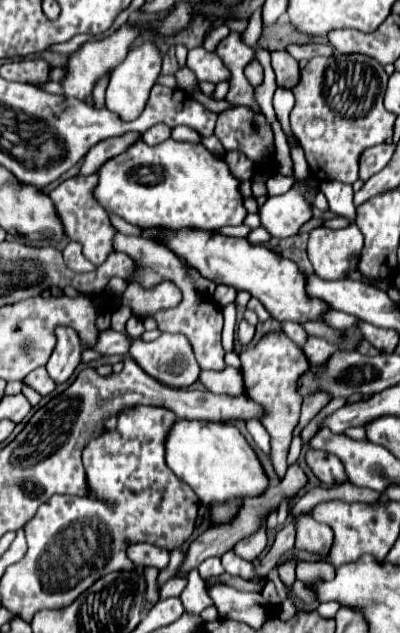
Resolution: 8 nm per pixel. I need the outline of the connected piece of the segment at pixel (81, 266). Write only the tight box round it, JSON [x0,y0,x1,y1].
[63,242,95,272]

